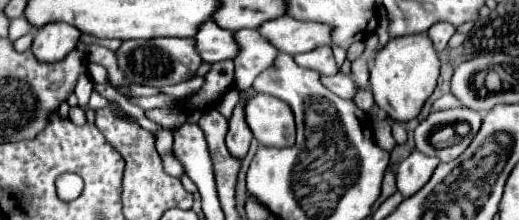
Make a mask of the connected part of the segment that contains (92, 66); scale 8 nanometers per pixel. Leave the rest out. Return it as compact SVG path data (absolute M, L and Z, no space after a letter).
M87 63L87 73L95 83L107 83L107 71L97 63Z

